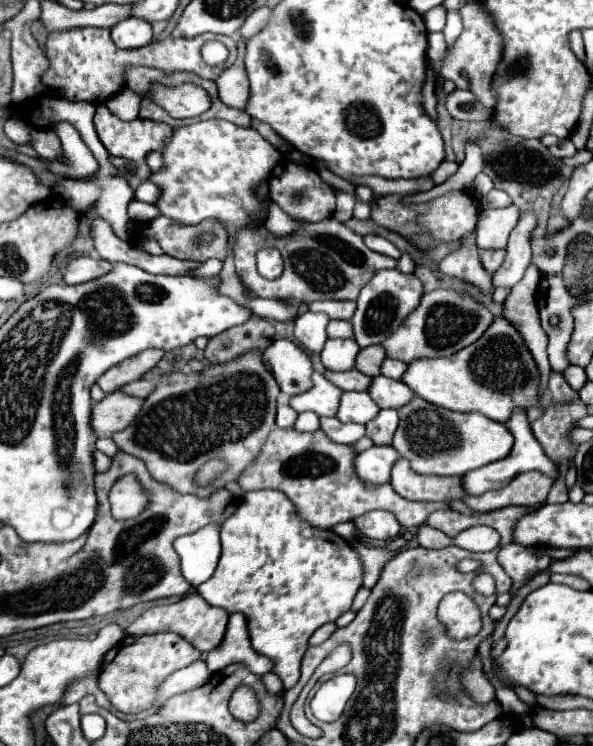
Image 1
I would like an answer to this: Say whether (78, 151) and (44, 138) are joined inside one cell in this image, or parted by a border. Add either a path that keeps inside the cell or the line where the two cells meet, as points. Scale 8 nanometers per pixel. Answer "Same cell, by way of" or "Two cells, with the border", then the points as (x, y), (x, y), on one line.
Two cells, with the border (48, 162), (52, 160), (60, 160), (64, 156), (61, 140), (59, 139), (59, 136), (56, 135), (52, 127)

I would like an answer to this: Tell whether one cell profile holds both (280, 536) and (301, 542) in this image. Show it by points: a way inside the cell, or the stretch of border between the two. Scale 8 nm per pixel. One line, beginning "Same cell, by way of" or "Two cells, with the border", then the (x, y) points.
Same cell, by way of (290, 535)

